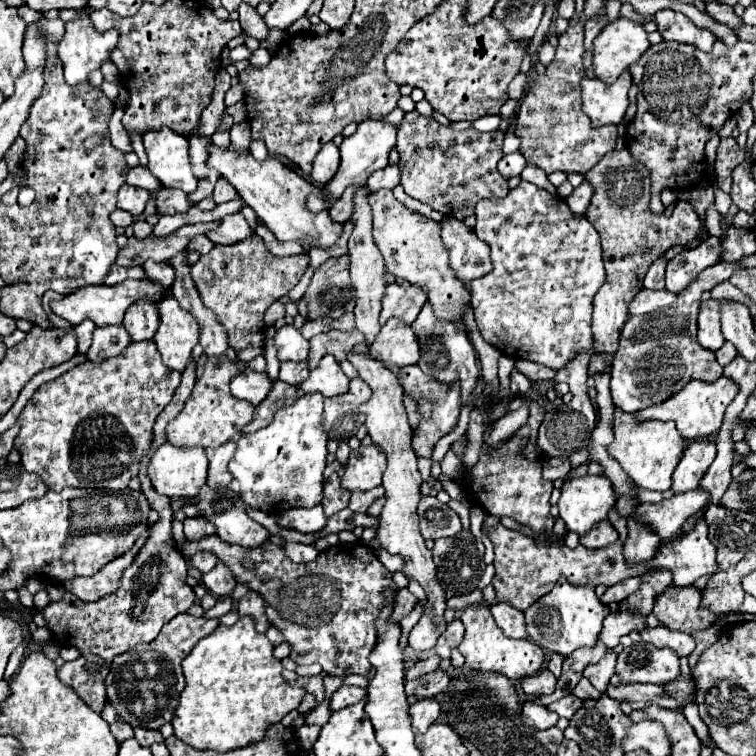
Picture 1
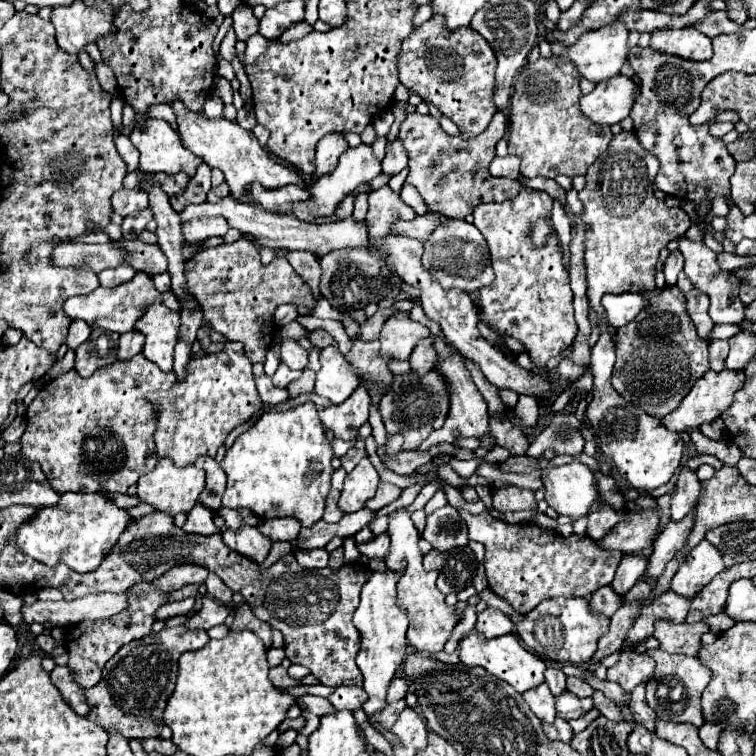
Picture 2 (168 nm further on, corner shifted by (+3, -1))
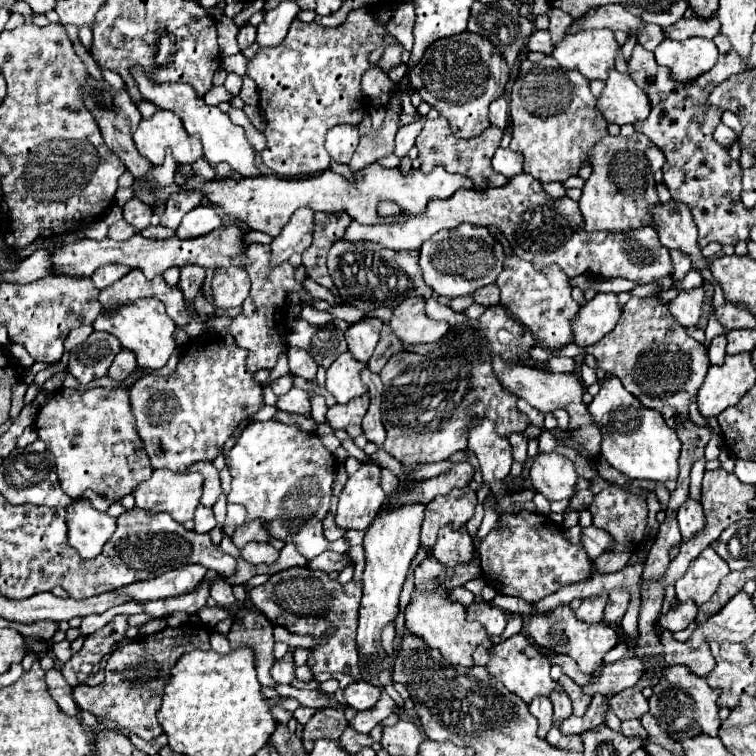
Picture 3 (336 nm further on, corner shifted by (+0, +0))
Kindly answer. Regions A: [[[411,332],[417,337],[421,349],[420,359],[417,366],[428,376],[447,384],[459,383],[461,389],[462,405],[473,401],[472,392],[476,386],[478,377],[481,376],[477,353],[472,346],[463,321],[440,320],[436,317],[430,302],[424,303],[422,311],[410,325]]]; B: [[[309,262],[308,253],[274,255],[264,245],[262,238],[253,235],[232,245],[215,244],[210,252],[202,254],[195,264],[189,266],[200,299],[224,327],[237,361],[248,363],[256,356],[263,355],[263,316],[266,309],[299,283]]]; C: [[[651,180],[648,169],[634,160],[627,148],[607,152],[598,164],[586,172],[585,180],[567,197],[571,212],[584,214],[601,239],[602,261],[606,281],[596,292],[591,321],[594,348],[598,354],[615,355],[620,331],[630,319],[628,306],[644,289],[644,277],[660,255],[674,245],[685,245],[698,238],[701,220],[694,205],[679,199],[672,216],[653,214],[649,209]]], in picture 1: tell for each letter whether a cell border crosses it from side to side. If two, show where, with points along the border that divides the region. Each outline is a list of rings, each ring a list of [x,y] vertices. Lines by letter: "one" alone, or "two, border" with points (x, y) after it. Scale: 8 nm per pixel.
A: one
B: one
C: two, border (585, 180), (593, 187), (593, 193), (590, 196), (589, 204), (584, 213)

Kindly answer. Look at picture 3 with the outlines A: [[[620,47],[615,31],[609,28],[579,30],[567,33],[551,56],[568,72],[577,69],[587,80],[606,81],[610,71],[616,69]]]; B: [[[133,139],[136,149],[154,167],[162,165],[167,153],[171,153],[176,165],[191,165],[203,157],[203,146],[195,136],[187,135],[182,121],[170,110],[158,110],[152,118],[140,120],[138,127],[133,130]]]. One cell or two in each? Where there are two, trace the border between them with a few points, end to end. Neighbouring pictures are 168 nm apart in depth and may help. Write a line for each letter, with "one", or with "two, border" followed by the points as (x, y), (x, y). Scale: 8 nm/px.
A: one
B: one

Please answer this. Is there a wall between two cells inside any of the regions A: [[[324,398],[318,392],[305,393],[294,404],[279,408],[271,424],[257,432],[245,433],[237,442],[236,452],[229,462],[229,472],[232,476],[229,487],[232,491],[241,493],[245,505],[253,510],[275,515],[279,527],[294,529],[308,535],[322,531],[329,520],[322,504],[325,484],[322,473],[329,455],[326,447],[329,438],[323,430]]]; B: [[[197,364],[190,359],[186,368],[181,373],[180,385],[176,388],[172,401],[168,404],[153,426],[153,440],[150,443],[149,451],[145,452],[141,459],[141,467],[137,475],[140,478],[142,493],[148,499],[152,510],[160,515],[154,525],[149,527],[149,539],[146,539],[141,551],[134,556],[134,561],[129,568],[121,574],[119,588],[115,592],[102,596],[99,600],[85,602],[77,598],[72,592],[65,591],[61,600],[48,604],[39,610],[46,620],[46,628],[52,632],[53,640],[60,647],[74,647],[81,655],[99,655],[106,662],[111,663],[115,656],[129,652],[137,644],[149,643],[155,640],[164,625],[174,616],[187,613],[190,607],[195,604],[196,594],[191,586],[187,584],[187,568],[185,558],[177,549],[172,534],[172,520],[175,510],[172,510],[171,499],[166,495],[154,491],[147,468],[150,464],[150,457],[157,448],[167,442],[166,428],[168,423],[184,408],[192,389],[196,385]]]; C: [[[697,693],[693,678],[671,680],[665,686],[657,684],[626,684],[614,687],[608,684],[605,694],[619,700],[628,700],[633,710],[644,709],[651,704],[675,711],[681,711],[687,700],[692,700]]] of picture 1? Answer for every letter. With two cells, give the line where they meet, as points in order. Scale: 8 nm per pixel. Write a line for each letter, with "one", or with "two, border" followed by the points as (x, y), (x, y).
A: two, border (321, 503), (312, 506), (289, 507), (275, 515)
B: one
C: two, border (663, 686), (663, 689), (681, 706)

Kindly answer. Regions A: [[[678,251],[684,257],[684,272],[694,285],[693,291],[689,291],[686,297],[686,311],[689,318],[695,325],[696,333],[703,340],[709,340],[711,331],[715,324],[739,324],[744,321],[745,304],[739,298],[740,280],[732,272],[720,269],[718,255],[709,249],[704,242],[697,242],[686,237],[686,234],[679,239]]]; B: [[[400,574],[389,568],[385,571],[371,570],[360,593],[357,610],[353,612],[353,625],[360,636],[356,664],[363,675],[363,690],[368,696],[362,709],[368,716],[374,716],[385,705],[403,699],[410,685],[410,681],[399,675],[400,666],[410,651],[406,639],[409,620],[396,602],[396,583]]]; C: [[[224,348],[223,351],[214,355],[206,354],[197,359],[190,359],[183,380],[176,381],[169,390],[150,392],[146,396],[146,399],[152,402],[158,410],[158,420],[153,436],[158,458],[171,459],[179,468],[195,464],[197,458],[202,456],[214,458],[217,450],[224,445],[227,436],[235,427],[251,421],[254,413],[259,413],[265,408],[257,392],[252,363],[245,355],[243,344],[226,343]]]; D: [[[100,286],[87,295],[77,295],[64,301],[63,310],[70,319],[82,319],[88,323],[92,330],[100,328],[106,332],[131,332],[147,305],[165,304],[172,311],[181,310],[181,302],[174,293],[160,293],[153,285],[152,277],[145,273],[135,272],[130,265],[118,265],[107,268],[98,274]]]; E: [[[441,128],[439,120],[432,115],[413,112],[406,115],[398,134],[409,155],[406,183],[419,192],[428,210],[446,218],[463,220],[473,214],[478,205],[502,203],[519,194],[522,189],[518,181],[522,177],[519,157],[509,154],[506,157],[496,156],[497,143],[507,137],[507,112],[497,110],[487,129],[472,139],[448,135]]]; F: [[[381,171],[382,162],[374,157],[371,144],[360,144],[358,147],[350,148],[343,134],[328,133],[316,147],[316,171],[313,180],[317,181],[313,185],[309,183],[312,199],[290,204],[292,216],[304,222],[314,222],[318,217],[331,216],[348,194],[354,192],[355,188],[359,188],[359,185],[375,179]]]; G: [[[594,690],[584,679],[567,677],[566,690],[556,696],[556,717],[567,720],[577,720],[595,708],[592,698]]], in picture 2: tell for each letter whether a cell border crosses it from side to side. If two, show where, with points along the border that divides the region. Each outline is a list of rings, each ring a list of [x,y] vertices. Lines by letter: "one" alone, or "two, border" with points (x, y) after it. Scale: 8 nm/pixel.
A: two, border (695, 288), (698, 288), (708, 297), (708, 316), (716, 323)
B: two, border (398, 675), (390, 681), (386, 688), (385, 701), (387, 704)
C: one
D: two, border (136, 272), (129, 280), (121, 284), (112, 287), (100, 286)
E: two, border (496, 156), (489, 163), (488, 169), (497, 177), (514, 178), (517, 180)
F: two, border (349, 148), (338, 158), (335, 167), (330, 172), (315, 177)
G: two, border (566, 690), (574, 692), (579, 697), (591, 697)

